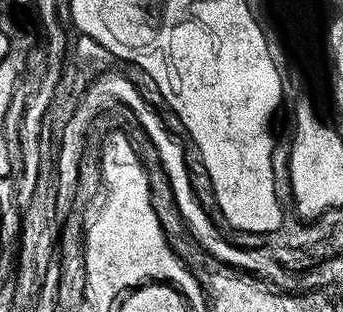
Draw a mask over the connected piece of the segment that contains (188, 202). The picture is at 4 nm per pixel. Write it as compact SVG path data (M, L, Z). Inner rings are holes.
M115 84L115 95L118 103L125 104L136 112L140 118L141 126L145 128L149 134L149 138L153 144L157 146L165 174L168 176L168 180L172 184L172 189L175 192L177 206L181 210L185 222L191 227L191 232L197 238L197 242L201 242L201 246L205 246L205 250L209 250L209 254L213 254L217 257L222 264L229 264L241 272L250 272L252 276L257 276L260 280L265 280L272 286L307 288L307 284L311 284L311 280L294 279L293 274L283 265L283 262L278 260L274 254L268 252L266 248L238 248L230 244L225 237L219 240L219 237L221 237L223 233L215 229L213 222L205 214L205 210L201 210L201 206L193 194L193 186L189 186L189 170L185 166L185 154L183 153L182 143L168 131L164 124L164 117L160 115L158 111L154 116L151 116L156 109L152 108L151 111L147 112L151 106L150 103L144 100L135 88L127 92L127 84Z

